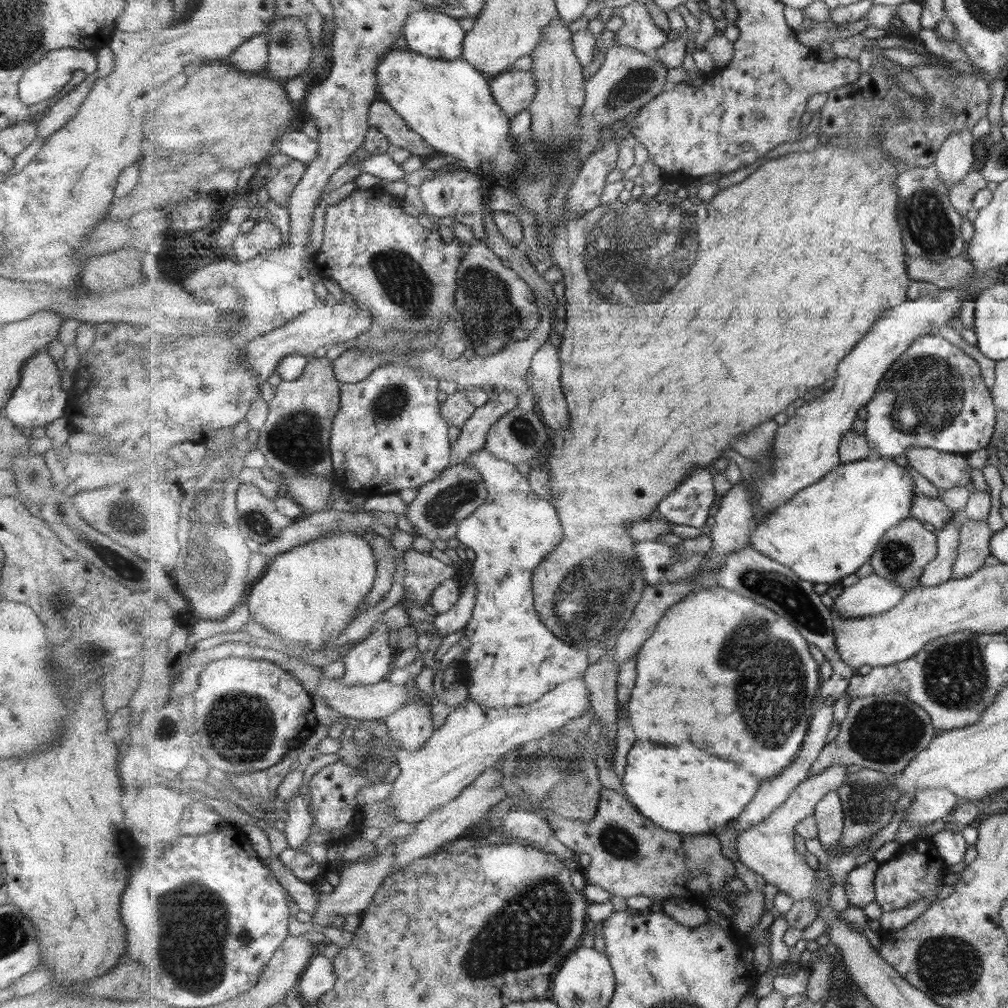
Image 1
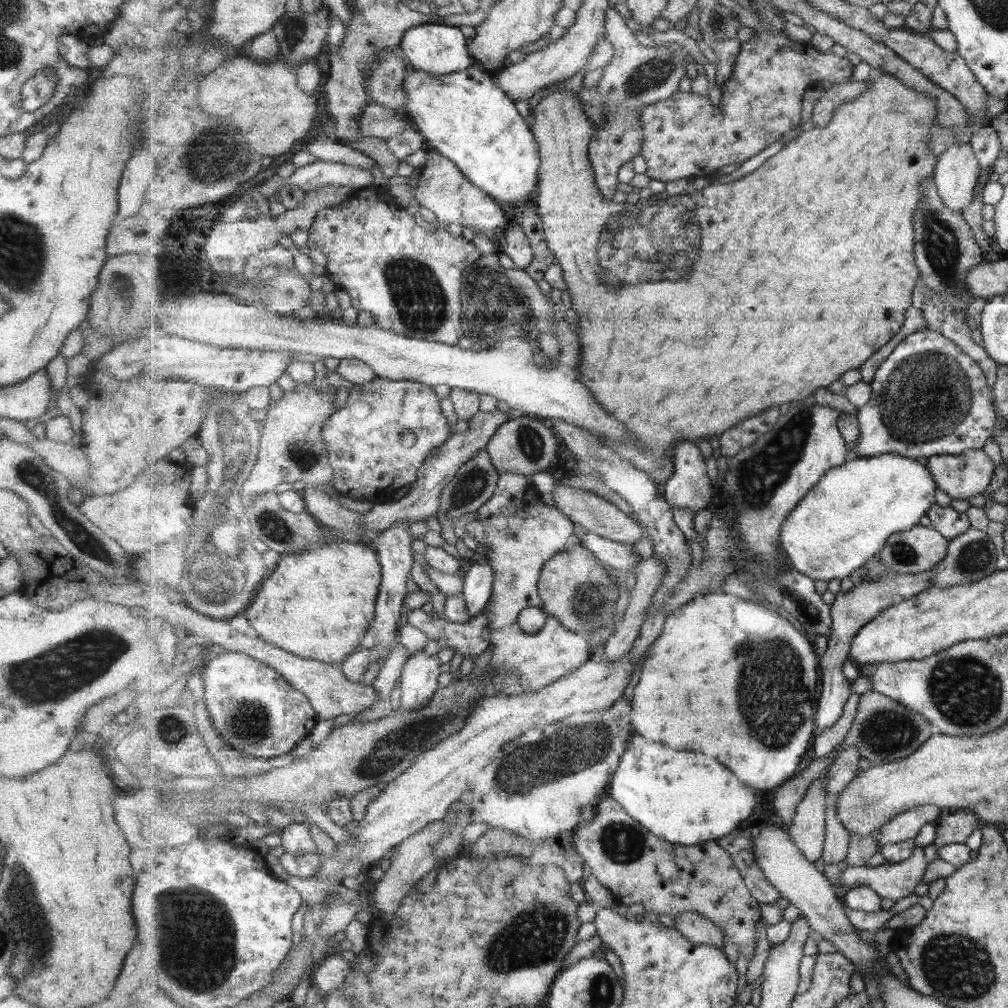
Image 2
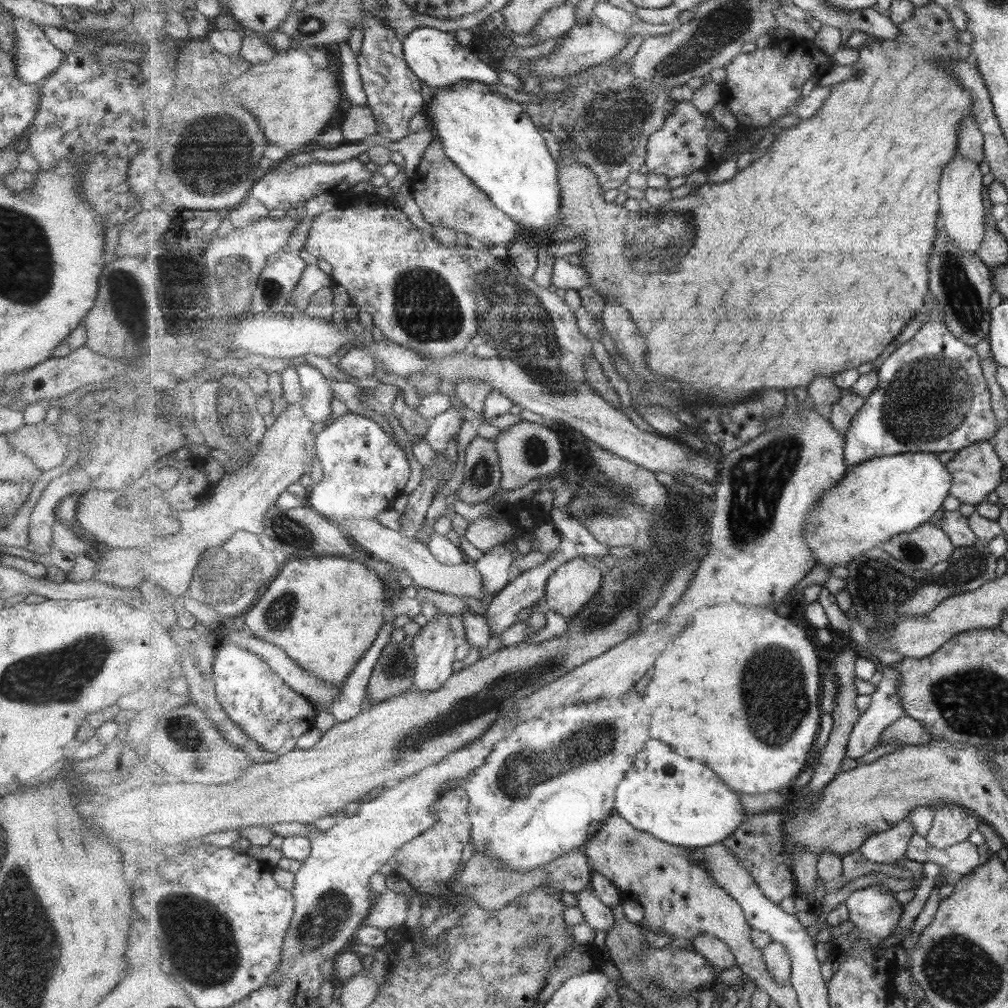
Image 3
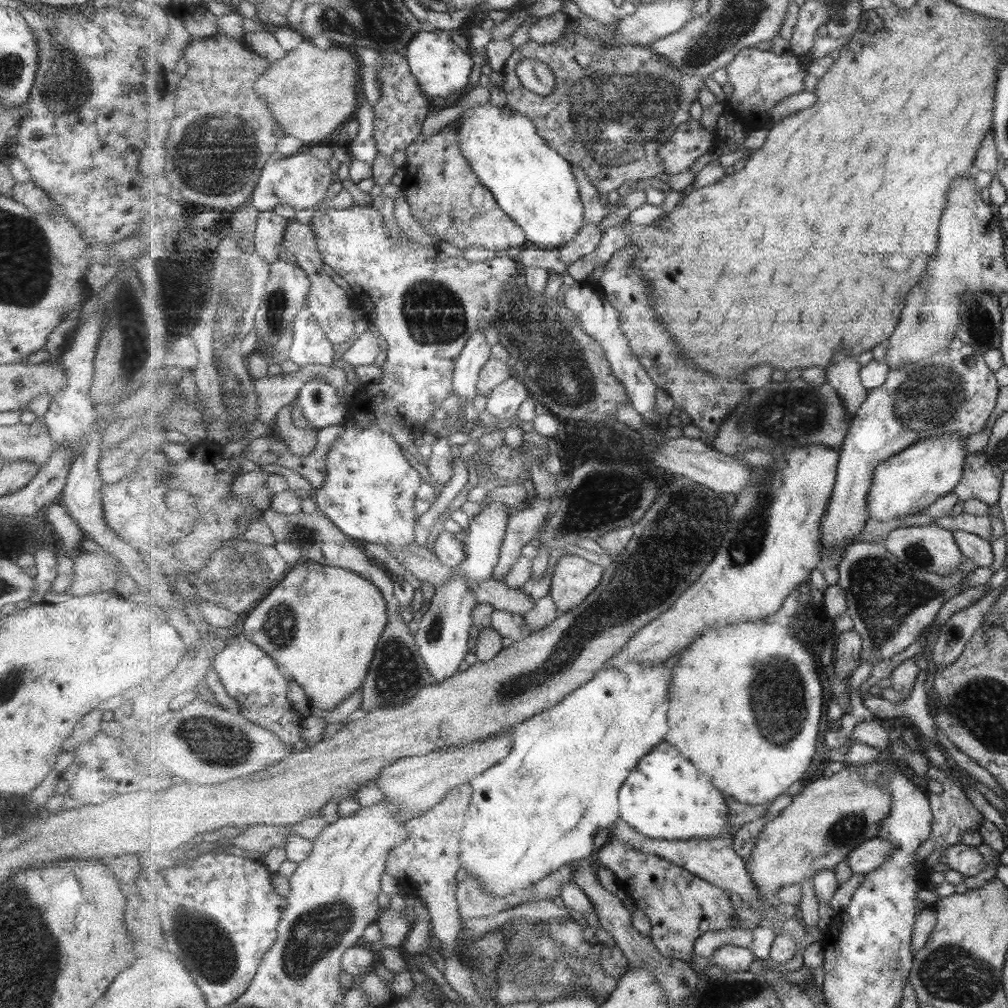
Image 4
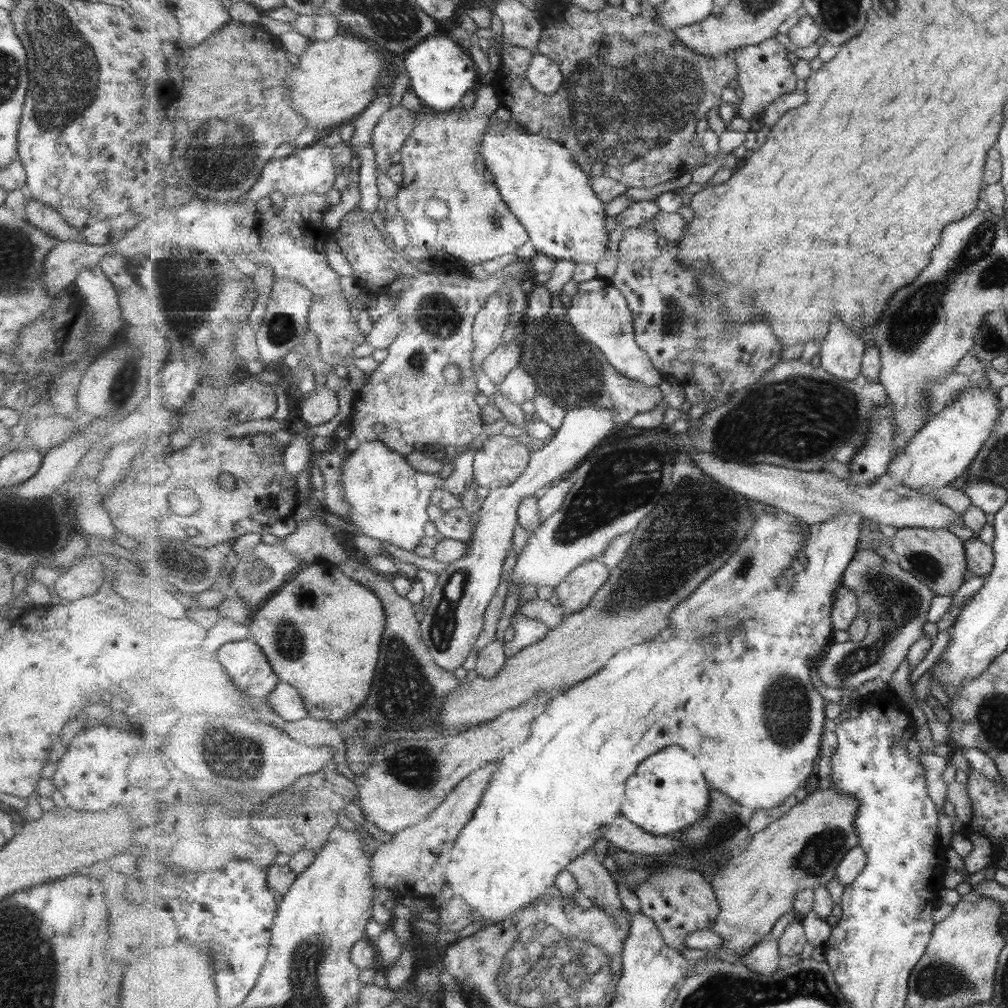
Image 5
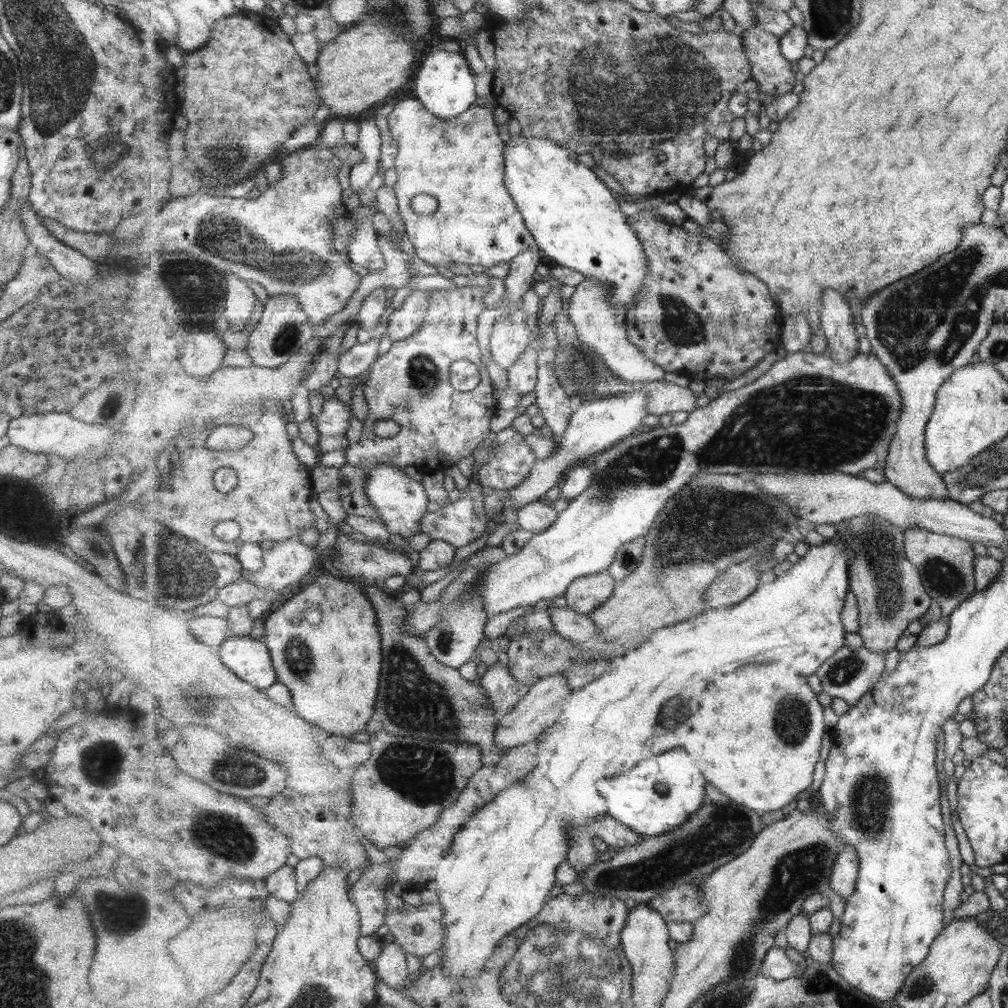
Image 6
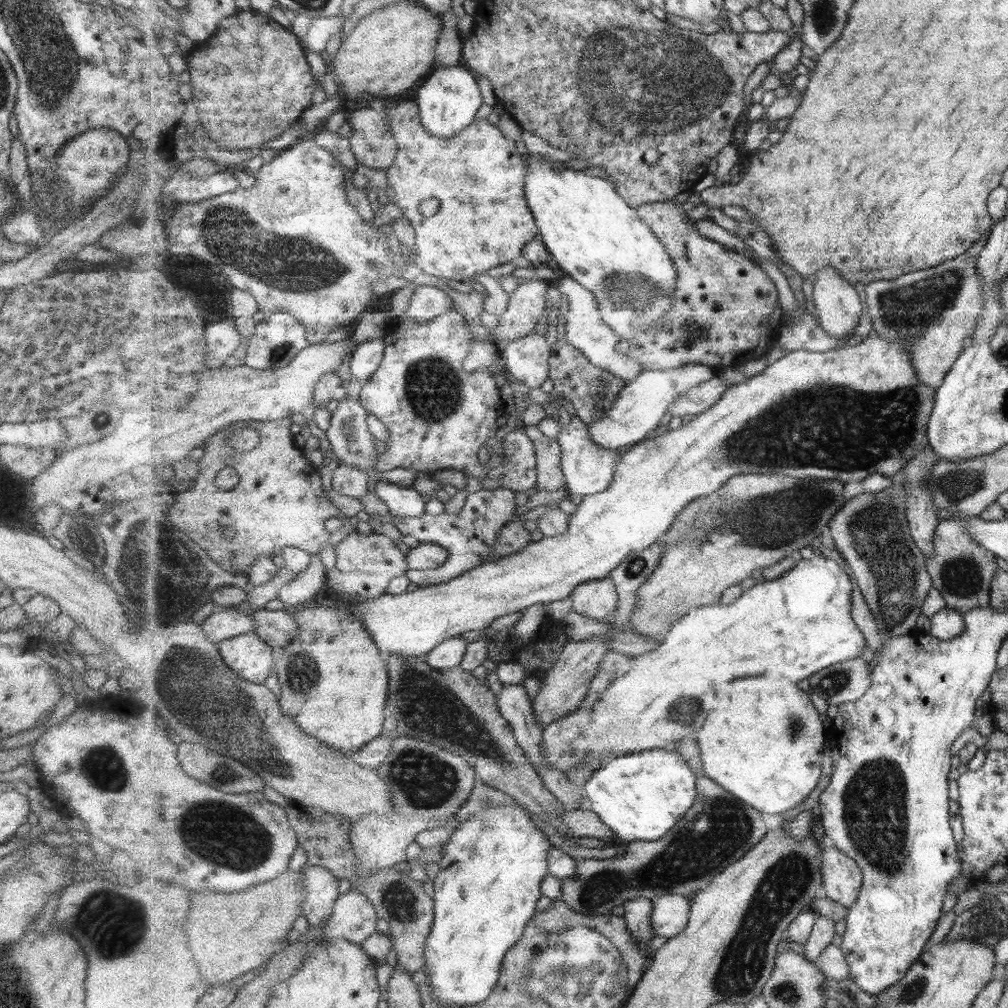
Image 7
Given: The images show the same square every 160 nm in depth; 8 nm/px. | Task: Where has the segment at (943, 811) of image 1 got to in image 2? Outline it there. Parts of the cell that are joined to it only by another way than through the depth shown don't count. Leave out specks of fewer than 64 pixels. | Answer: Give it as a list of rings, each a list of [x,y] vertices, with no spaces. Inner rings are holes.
[[[923,805],[912,808],[904,813],[898,814],[885,824],[877,835],[877,853],[888,844],[913,841],[922,831],[923,826],[930,822],[938,822],[938,806]]]

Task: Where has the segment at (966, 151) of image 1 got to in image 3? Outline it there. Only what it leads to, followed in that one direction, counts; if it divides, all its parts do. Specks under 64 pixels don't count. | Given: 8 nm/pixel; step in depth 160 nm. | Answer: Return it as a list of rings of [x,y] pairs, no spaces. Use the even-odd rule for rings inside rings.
[[[958,155],[944,166],[939,180],[939,225],[957,247],[975,256],[979,252],[985,224],[981,203],[981,176],[978,164]]]

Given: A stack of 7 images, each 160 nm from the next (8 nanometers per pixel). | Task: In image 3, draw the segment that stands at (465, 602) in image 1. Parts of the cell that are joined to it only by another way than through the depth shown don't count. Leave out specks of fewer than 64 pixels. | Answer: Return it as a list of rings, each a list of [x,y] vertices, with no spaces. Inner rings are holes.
[[[499,544],[476,561],[475,565],[481,573],[485,592],[496,595],[509,584],[509,570],[513,568],[516,555],[516,552],[511,552],[504,544]]]

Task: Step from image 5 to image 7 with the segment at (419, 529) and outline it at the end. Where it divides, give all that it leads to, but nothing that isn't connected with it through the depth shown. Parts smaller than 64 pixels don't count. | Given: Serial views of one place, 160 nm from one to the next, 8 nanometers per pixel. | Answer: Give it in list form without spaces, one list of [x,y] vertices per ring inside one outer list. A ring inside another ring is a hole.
[[[385,481],[374,485],[373,490],[395,517],[420,517],[426,513],[421,494],[412,486],[404,488]]]

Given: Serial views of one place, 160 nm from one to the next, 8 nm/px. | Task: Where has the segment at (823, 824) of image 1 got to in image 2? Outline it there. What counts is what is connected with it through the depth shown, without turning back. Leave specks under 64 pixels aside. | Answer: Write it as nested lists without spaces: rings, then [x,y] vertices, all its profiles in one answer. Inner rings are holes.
[[[834,800],[826,808],[826,823],[826,842],[822,859],[825,864],[841,864],[848,858],[852,836],[840,819]]]

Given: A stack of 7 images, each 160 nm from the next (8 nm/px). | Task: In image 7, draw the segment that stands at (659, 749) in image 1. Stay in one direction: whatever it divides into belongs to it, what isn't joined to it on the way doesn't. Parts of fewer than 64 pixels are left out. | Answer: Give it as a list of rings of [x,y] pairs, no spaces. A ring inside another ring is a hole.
[[[649,750],[625,758],[610,759],[605,768],[597,769],[587,781],[586,795],[592,802],[591,808],[601,820],[617,834],[620,845],[635,841],[657,841],[663,838],[689,812],[697,800],[697,775],[689,768],[685,758],[677,750]]]

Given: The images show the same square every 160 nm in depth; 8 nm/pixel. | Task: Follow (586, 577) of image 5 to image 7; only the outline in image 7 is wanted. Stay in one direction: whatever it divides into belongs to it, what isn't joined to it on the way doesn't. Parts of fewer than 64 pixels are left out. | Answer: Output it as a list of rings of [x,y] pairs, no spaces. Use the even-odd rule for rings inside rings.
[[[609,576],[577,585],[571,599],[572,610],[595,620],[608,620],[615,616],[620,595],[614,579]]]

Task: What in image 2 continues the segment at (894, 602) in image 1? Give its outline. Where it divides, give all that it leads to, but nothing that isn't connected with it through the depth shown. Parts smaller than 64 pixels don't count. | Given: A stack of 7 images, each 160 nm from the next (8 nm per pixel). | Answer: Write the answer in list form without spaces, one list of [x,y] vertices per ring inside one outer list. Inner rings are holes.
[[[925,571],[914,575],[885,575],[877,577],[876,581],[865,581],[855,583],[846,593],[839,593],[835,596],[832,605],[833,630],[831,639],[828,640],[828,647],[822,656],[821,666],[821,698],[820,709],[817,710],[816,726],[817,735],[824,728],[833,726],[841,716],[845,714],[845,704],[851,698],[851,685],[845,676],[843,665],[847,659],[851,659],[851,644],[856,638],[856,634],[874,618],[879,616],[890,604],[904,601],[912,596],[918,595],[921,591],[932,586],[934,580],[933,571]]]

